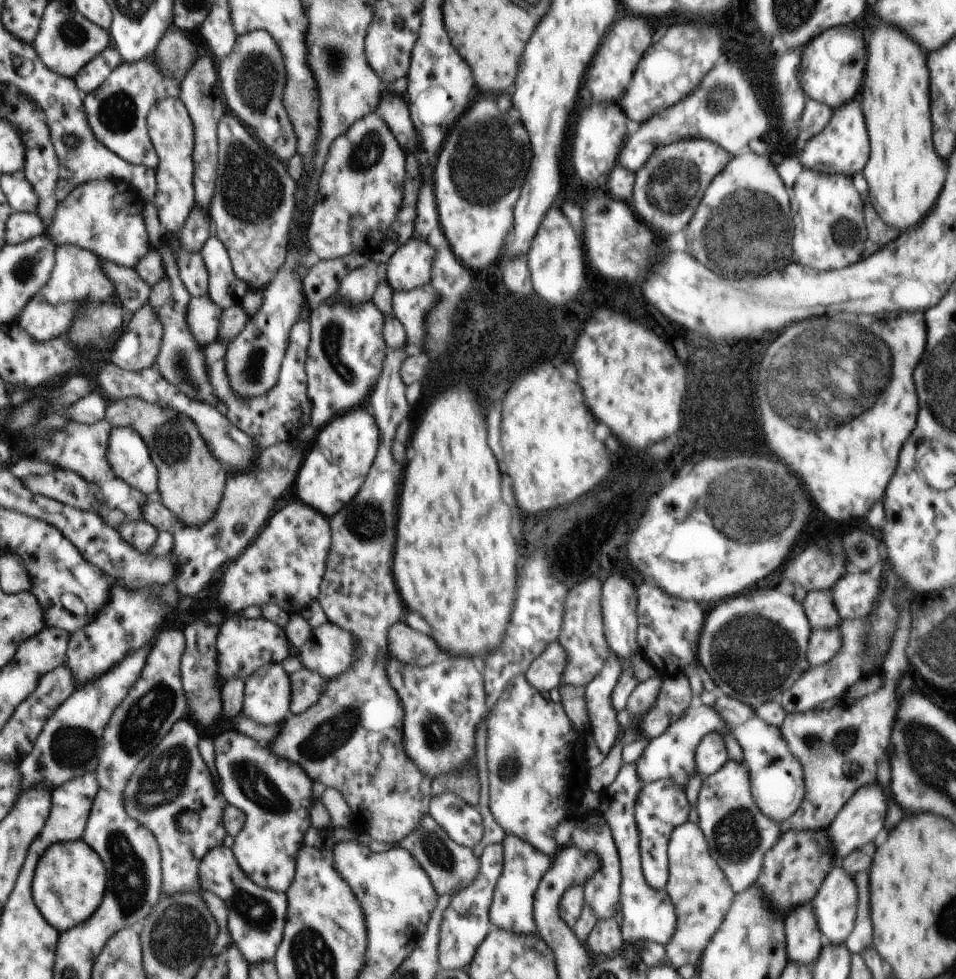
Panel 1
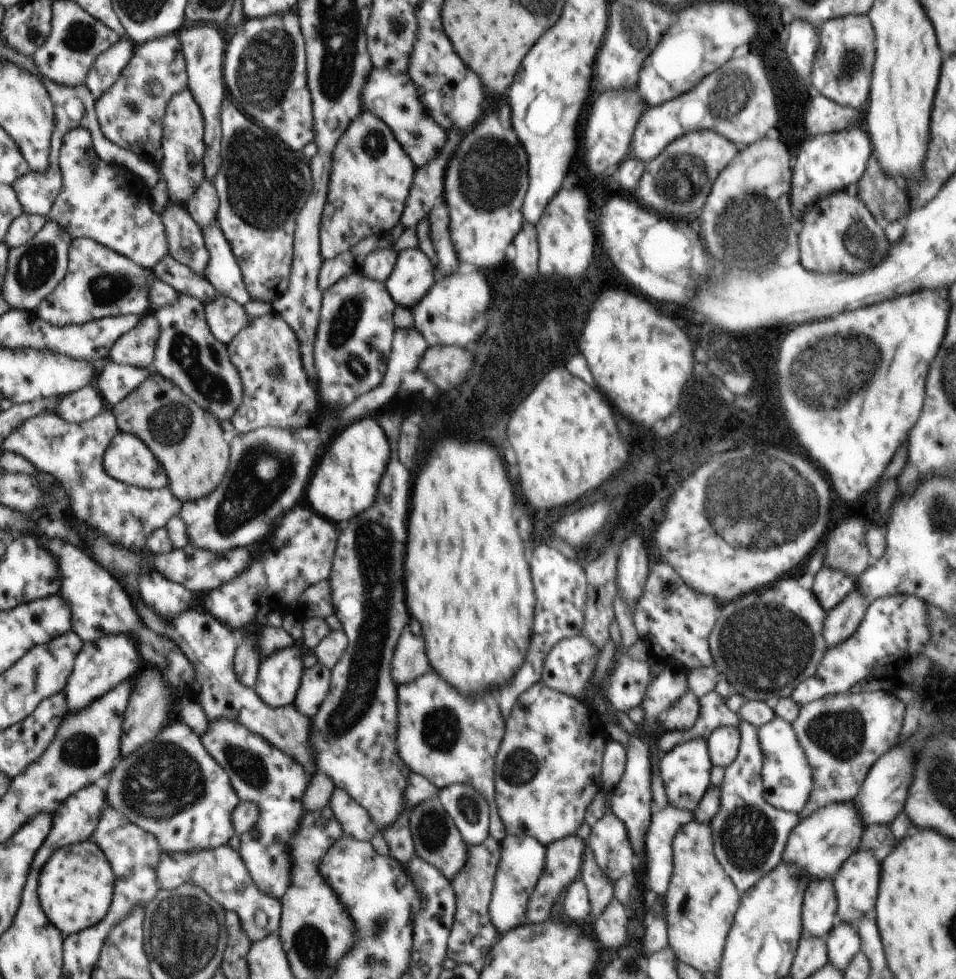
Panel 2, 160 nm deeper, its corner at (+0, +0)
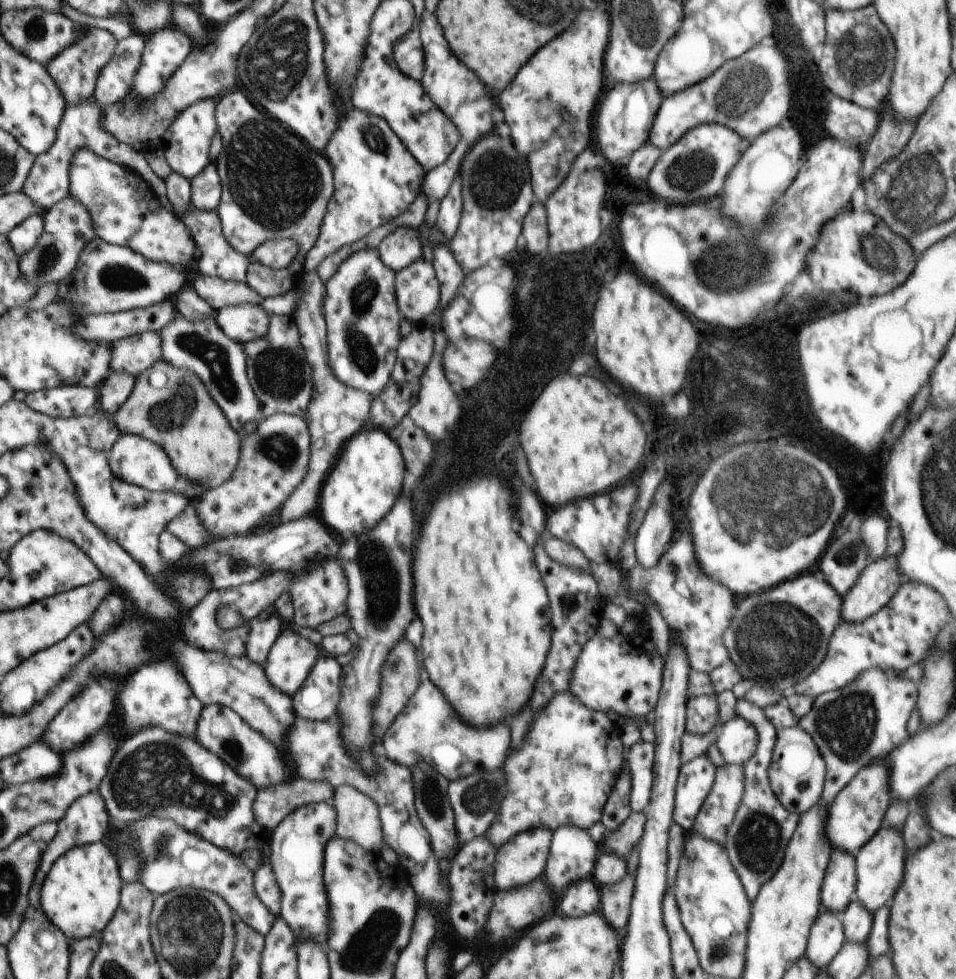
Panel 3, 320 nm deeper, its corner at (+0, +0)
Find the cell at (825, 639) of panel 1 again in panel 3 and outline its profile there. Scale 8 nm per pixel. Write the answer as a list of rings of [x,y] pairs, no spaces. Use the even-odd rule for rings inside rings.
[[[896,556],[870,560],[854,586],[843,596],[842,622],[862,622],[876,614],[904,582]]]

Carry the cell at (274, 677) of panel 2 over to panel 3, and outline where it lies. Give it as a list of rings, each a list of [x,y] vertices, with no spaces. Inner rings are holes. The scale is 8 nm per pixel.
[[[288,624],[278,635],[263,664],[267,679],[281,693],[292,696],[310,674],[318,654],[320,650],[316,649],[316,644]]]

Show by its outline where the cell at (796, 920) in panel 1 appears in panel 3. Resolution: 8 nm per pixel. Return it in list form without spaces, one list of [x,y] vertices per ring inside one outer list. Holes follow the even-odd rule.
[[[834,849],[821,888],[822,909],[843,912],[856,894],[856,857],[851,852]]]

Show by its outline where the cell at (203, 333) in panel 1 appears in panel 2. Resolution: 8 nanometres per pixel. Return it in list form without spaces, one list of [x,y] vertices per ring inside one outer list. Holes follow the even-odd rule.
[[[218,297],[204,306],[211,334],[225,345],[251,323],[245,306],[230,297]]]

